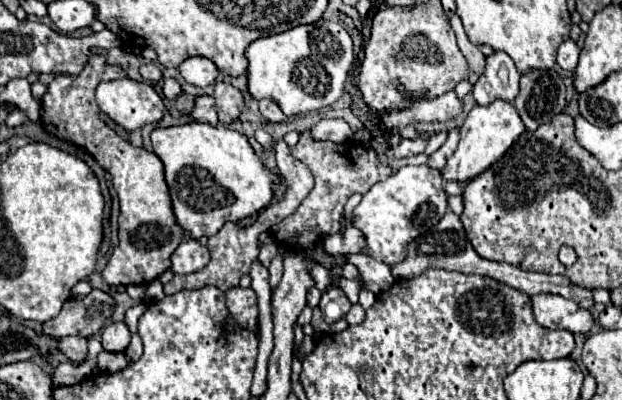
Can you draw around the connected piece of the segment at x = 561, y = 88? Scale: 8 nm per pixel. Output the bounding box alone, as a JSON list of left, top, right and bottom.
[514,69,566,131]

